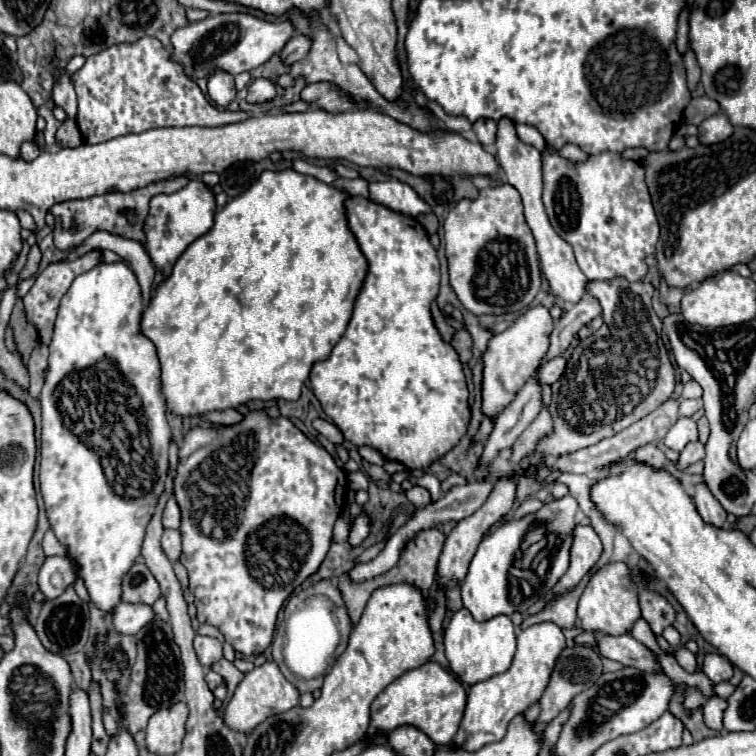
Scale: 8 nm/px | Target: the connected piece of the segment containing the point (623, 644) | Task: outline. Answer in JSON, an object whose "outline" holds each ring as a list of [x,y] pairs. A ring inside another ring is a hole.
{"outline":[[[603,634],[597,638],[597,650],[601,656],[605,656],[609,660],[617,660],[623,666],[641,668],[643,672],[659,670],[659,664],[655,662],[649,648],[645,648],[641,642],[637,642],[631,634],[621,634],[621,636]]]}

